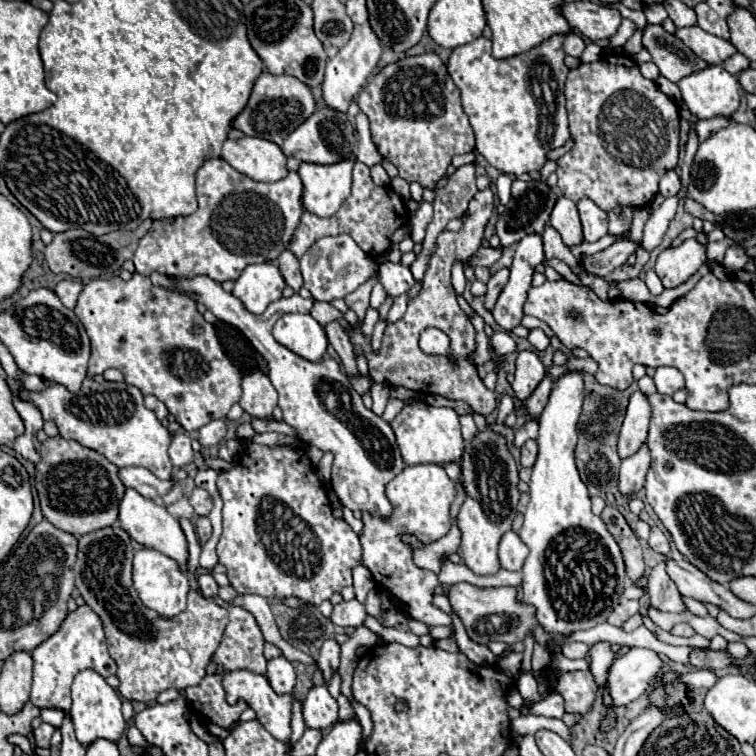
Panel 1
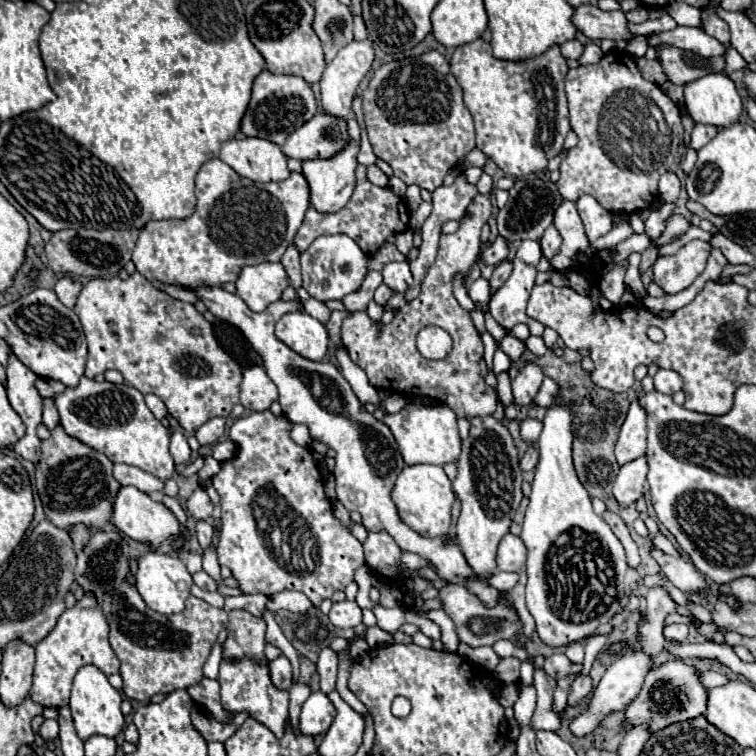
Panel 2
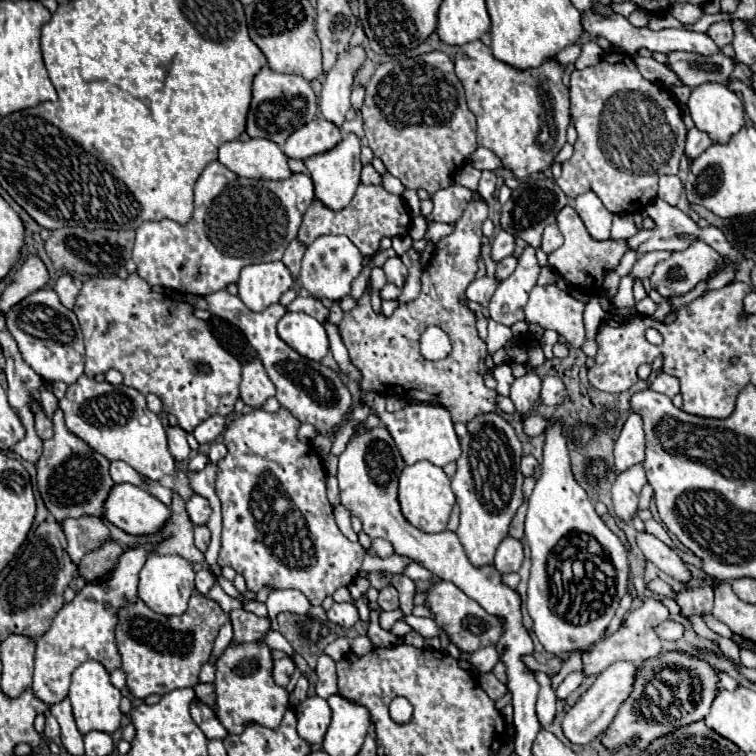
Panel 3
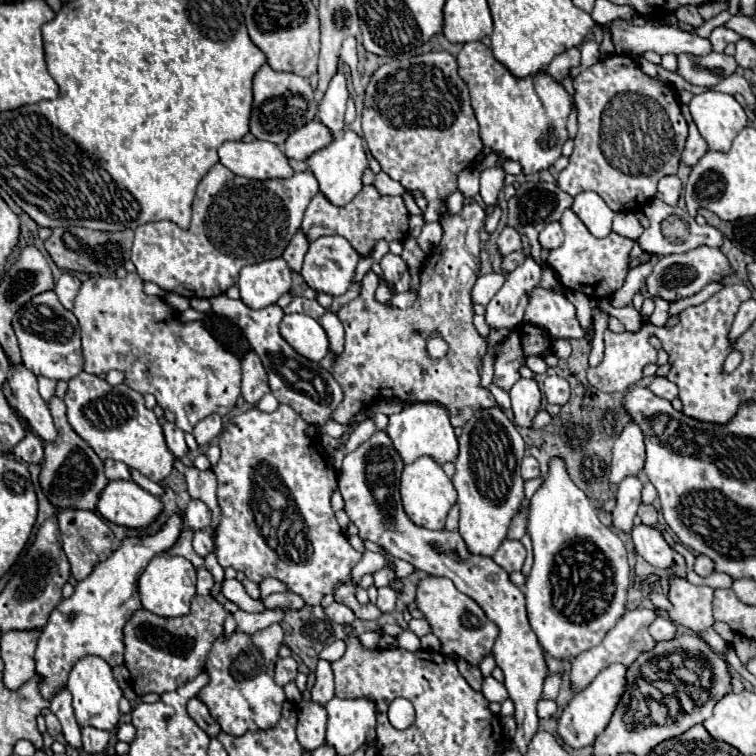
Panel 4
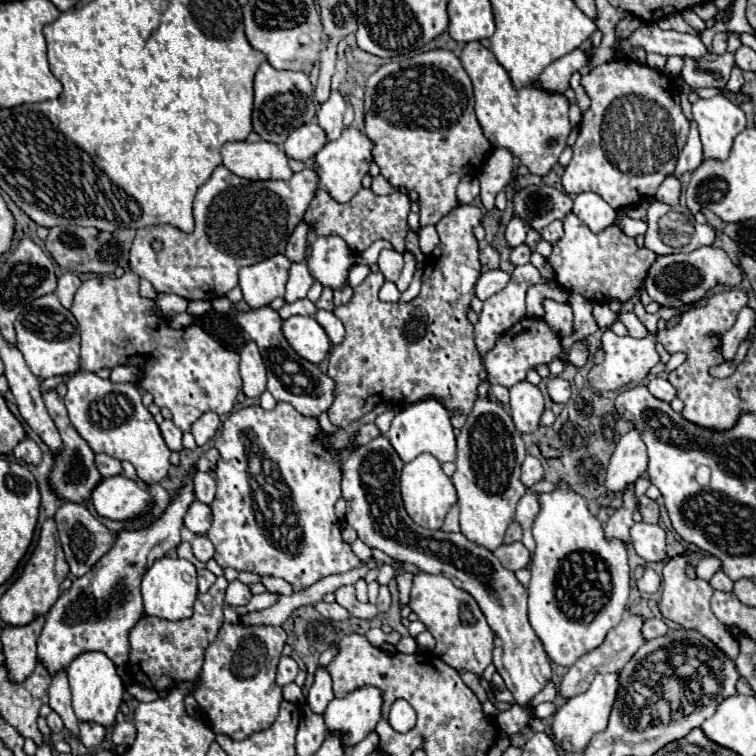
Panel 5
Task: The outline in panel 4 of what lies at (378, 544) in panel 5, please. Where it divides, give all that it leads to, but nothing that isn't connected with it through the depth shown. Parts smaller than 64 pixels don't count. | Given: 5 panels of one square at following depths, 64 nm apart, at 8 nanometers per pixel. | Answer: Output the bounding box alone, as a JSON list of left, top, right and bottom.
[338,432,548,754]

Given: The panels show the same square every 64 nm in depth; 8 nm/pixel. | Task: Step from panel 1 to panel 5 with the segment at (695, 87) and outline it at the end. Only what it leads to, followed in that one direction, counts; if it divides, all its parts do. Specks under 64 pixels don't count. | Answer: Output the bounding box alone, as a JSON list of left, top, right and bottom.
[692,94,746,160]

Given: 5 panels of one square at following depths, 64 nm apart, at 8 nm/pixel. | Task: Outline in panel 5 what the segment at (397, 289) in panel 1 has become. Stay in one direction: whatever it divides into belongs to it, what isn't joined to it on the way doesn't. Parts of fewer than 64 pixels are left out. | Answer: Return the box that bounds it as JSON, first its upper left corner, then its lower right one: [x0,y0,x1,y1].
[378,250,404,282]

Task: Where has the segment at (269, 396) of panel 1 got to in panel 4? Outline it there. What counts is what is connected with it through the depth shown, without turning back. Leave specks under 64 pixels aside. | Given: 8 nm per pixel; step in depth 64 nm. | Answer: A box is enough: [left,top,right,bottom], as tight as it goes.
[242,350,270,404]

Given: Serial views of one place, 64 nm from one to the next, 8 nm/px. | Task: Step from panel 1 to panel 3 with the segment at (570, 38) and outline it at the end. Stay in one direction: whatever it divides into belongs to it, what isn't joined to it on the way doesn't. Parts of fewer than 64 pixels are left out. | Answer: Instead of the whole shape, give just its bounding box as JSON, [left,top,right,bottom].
[554,44,580,66]

